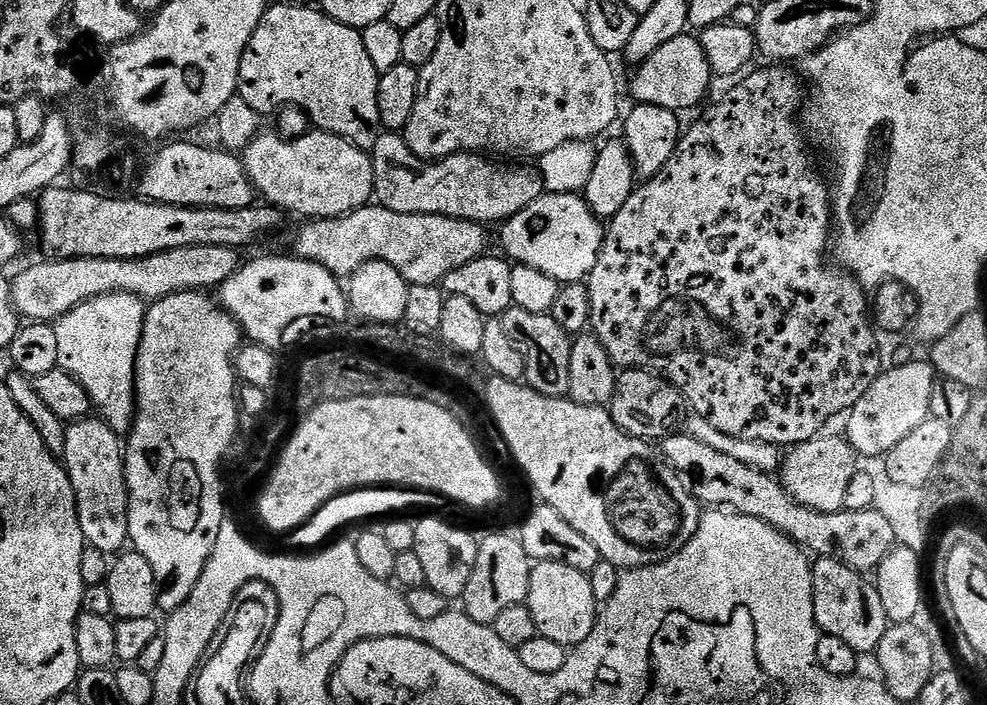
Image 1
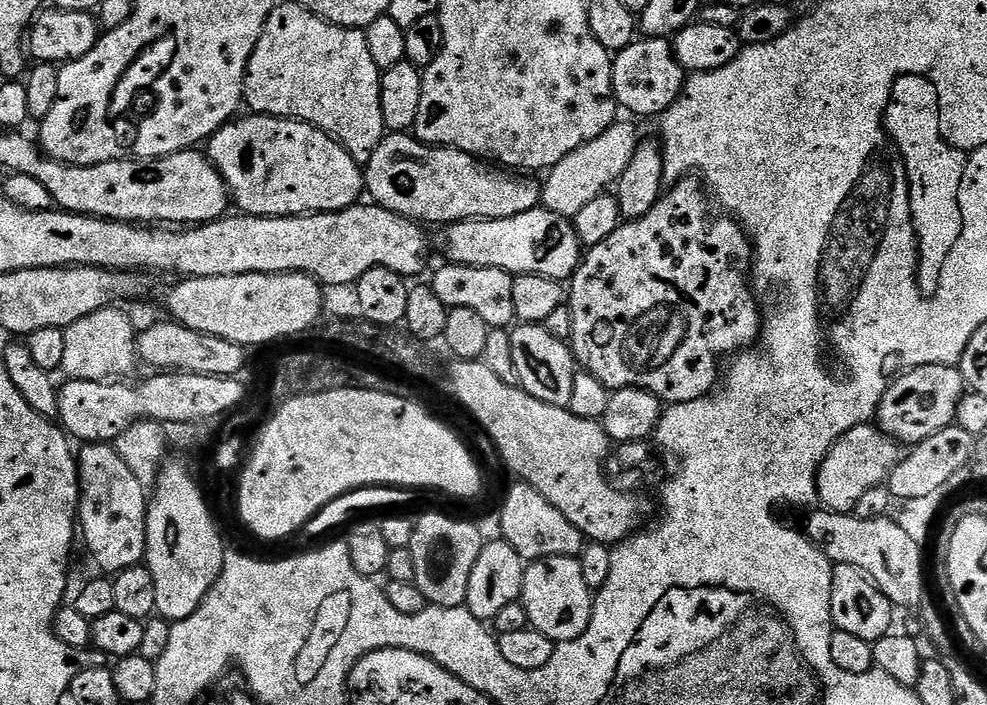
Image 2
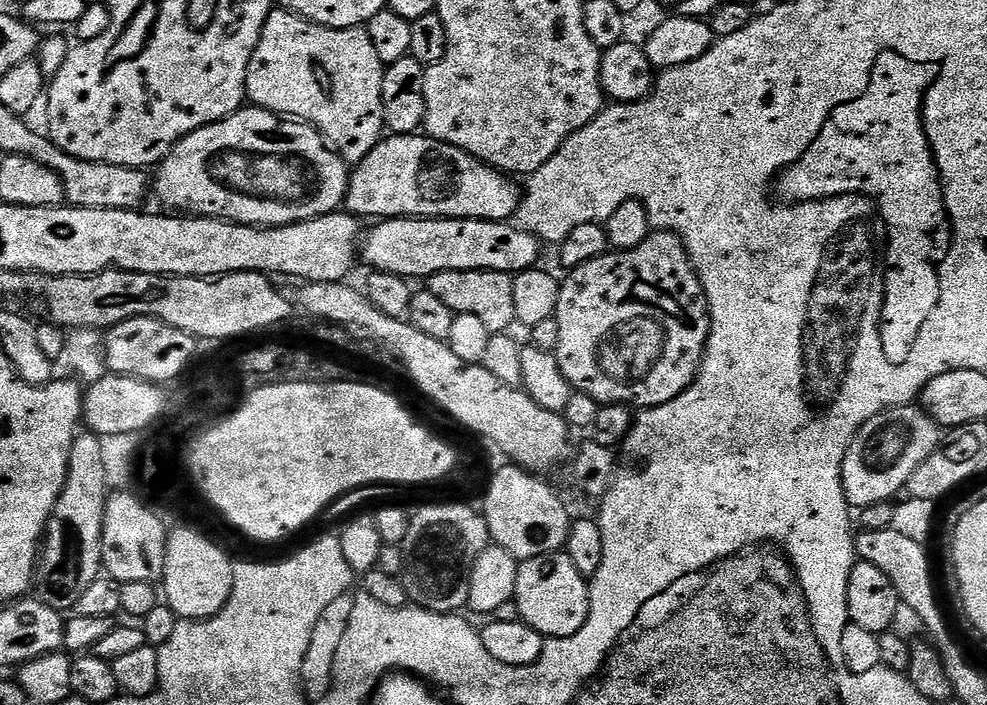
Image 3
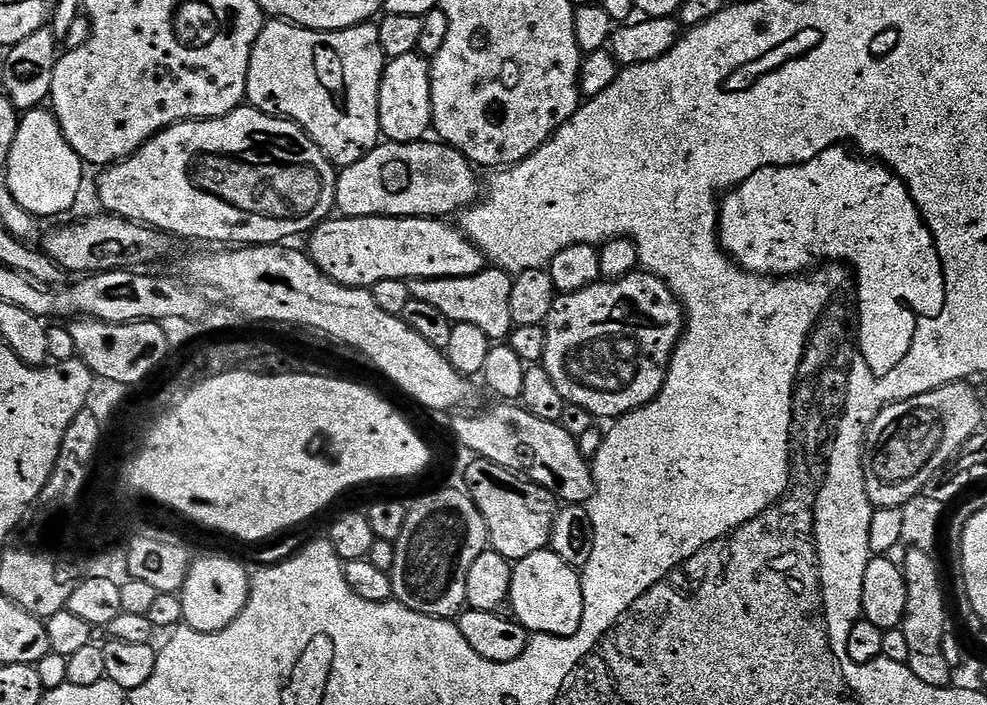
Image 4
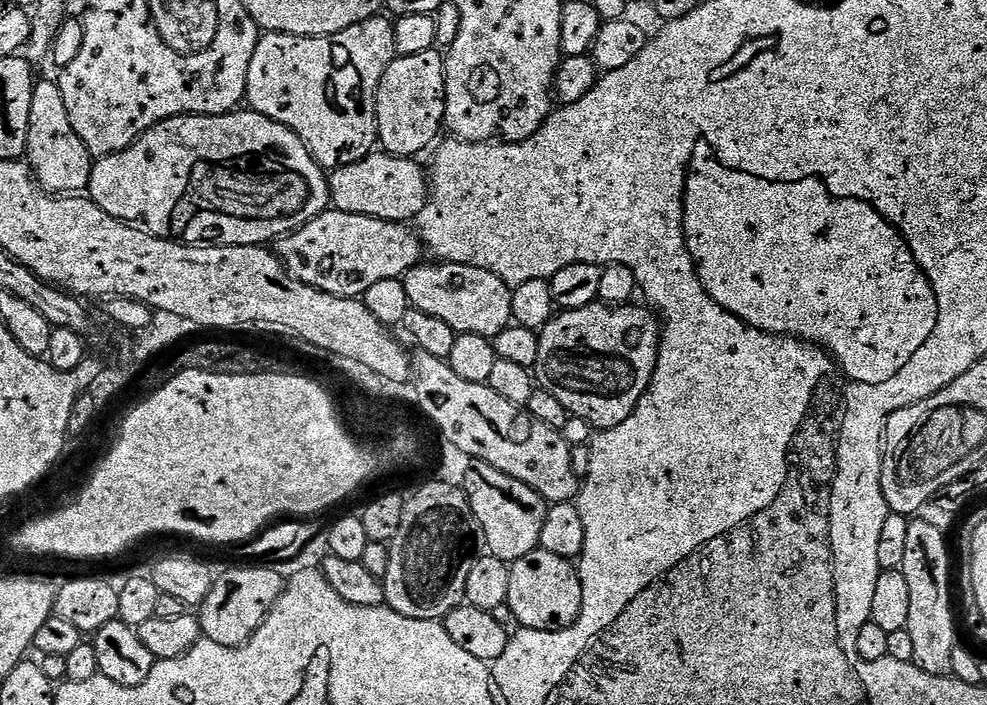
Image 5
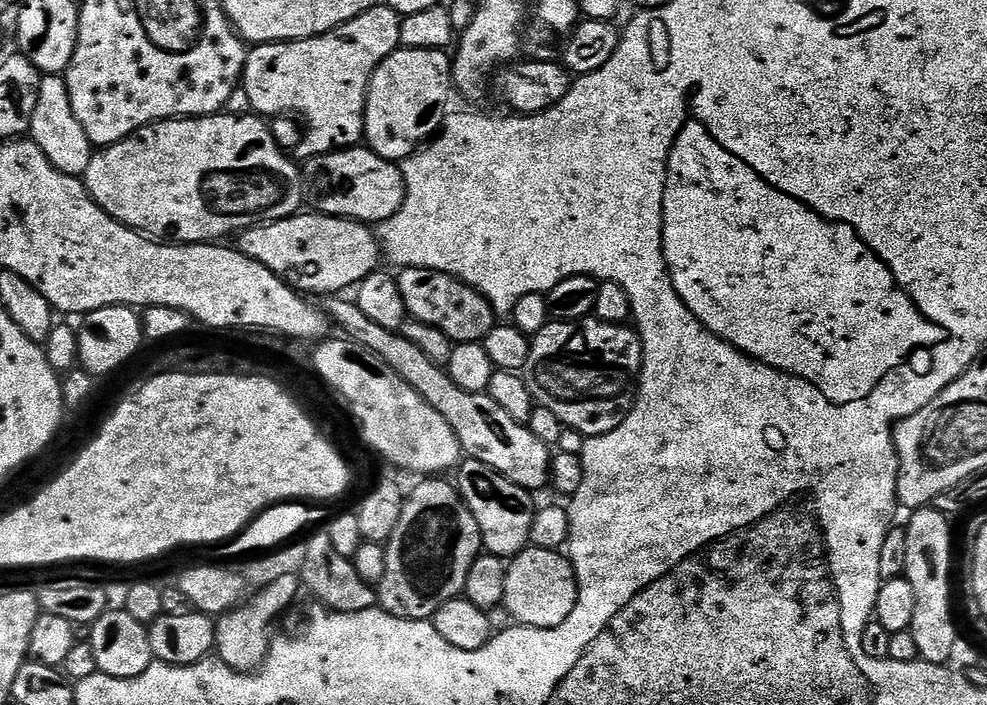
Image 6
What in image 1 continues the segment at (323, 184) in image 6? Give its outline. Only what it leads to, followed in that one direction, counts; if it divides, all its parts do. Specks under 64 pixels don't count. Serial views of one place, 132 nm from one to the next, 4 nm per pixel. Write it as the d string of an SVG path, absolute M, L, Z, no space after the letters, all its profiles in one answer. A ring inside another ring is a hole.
M382 134L370 149L370 155L374 166L375 199L398 214L449 216L455 220L473 220L475 224L492 226L495 220L503 222L526 210L530 202L546 191L539 167L491 164L484 154L457 152L454 156L445 156L422 166L420 156L410 150L400 134Z

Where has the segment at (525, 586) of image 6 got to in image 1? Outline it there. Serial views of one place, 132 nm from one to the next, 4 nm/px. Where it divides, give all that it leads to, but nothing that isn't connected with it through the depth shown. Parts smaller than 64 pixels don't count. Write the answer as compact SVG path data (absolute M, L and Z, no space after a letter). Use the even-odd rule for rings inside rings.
M542 560L533 567L526 603L530 614L534 614L537 633L550 638L550 642L558 642L567 649L586 642L586 638L590 638L590 634L596 625L598 605L594 598L594 590L592 589L589 573L574 570L574 566L566 566L562 562Z

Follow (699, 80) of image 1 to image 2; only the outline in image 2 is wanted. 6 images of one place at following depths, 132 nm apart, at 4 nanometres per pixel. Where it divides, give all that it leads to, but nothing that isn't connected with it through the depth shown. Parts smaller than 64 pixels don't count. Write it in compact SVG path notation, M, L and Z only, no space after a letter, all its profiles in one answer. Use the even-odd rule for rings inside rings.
M649 36L633 40L630 46L615 53L612 62L612 85L614 86L617 105L623 111L625 108L626 111L633 112L636 116L659 117L680 97L680 92L684 89L685 79L686 73L678 62L676 51L672 49L671 43L663 36Z

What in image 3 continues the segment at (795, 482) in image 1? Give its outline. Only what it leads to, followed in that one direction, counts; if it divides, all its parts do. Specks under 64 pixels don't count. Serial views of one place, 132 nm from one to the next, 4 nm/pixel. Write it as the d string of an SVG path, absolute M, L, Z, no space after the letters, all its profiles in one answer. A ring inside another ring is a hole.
M920 406L888 408L867 420L850 442L842 462L842 486L849 509L859 510L895 501L905 491L914 470L941 447L940 435L940 425Z

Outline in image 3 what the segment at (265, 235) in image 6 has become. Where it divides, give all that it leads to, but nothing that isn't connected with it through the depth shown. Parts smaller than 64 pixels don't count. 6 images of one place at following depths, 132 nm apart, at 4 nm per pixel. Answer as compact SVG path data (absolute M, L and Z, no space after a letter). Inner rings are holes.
M388 218L380 224L372 233L365 235L362 240L362 260L369 264L369 269L378 272L393 272L395 276L403 276L405 278L413 278L412 276L421 276L427 278L436 272L507 272L515 274L517 272L525 272L526 269L533 267L537 263L536 260L540 256L541 241L537 239L531 231L523 230L519 232L513 225L508 222L497 222L495 220L446 220L443 218Z

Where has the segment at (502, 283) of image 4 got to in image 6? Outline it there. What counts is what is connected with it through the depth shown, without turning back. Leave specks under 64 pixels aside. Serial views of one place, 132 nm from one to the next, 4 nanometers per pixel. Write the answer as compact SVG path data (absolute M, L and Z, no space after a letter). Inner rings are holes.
M401 268L396 276L398 290L402 290L402 302L406 302L406 310L409 317L414 320L426 322L426 326L434 326L434 330L442 330L456 344L478 344L495 328L498 317L490 302L478 290L474 290L466 282L462 282L457 276L451 276L445 272L435 272L425 268Z

